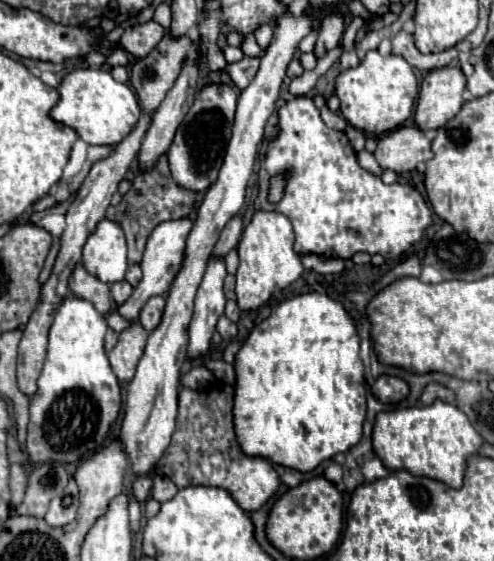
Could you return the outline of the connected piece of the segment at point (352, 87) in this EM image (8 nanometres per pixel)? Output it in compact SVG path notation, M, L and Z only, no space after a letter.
M368 51L358 67L346 69L336 79L336 95L340 99L340 113L344 119L364 133L382 135L398 129L410 115L418 95L418 81L414 69L400 55L382 57L378 51Z

